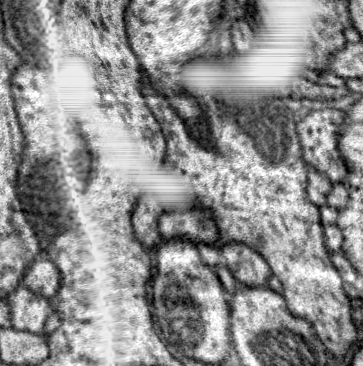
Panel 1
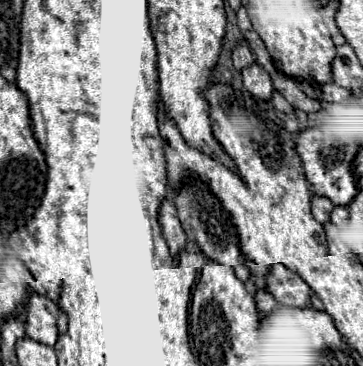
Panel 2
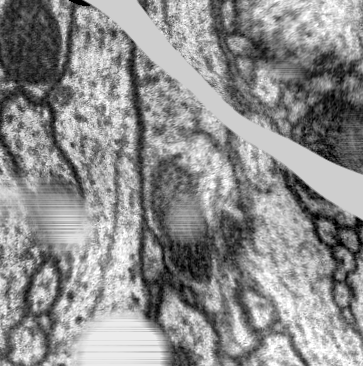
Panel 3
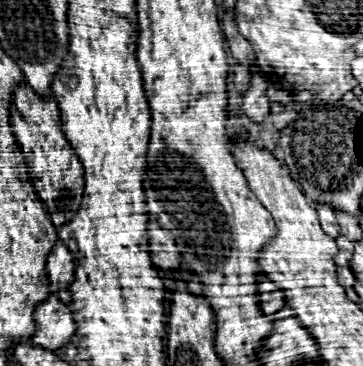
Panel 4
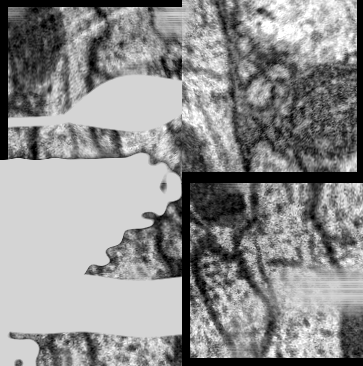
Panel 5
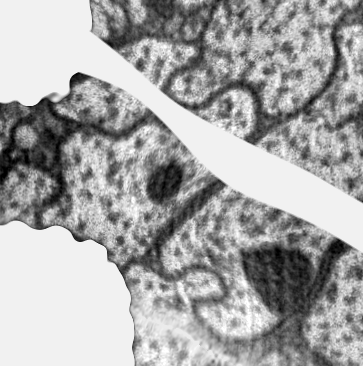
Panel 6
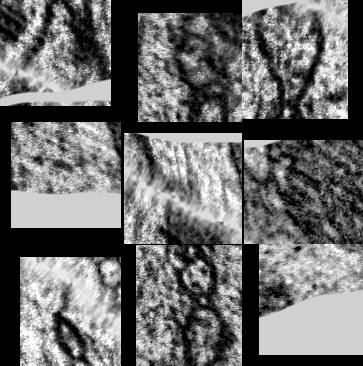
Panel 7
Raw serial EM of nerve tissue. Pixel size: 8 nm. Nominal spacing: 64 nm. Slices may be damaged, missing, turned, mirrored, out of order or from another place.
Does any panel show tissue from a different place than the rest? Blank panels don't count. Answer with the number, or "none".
6

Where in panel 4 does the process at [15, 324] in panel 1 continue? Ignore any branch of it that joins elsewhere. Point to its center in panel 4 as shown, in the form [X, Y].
[55, 321]

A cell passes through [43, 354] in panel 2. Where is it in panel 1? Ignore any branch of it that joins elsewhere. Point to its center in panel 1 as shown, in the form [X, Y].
[20, 348]

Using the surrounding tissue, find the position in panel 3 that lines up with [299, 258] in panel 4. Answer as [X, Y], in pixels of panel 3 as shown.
[293, 272]

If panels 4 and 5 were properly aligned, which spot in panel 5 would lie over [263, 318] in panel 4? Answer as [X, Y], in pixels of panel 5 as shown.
[91, 146]

